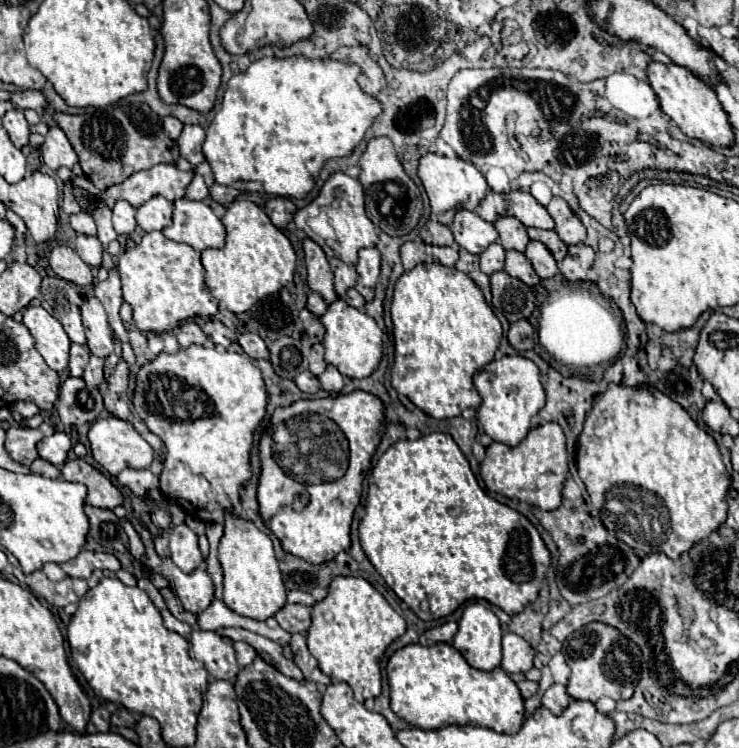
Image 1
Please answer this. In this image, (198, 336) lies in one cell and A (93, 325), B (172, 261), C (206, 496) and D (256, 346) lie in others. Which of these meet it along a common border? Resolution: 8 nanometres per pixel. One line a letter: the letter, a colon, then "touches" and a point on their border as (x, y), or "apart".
A: apart
B: touches (183, 322)
C: touches (191, 344)
D: apart

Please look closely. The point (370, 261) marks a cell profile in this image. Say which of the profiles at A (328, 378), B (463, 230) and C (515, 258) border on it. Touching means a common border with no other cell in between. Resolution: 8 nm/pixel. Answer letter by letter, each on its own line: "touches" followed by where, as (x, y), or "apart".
A: apart
B: apart
C: apart

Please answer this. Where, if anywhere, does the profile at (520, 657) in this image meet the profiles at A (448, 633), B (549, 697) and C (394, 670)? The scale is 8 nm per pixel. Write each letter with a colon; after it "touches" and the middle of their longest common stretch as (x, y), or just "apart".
A: apart
B: apart
C: touches (504, 670)

